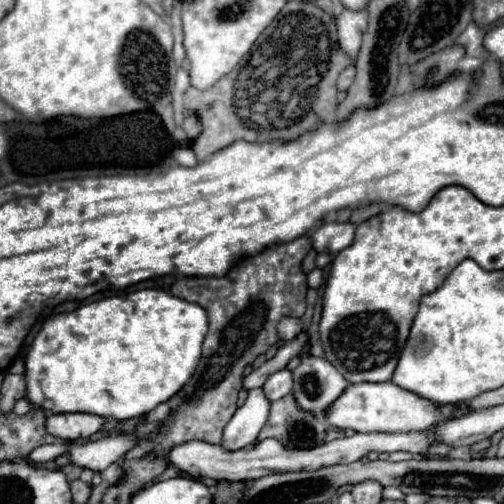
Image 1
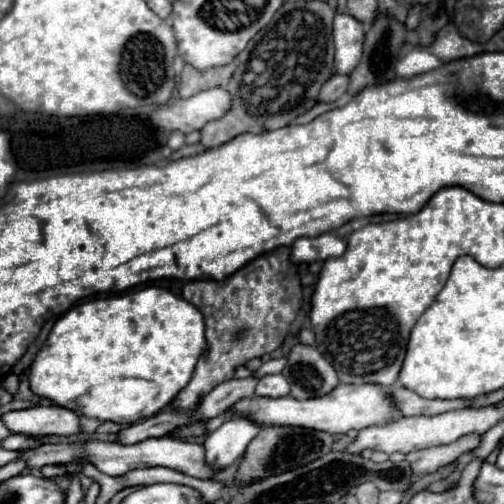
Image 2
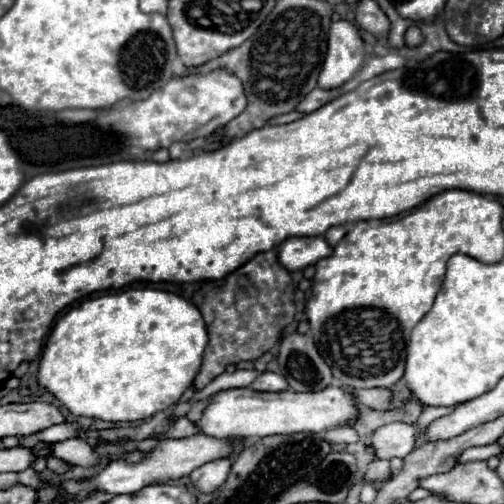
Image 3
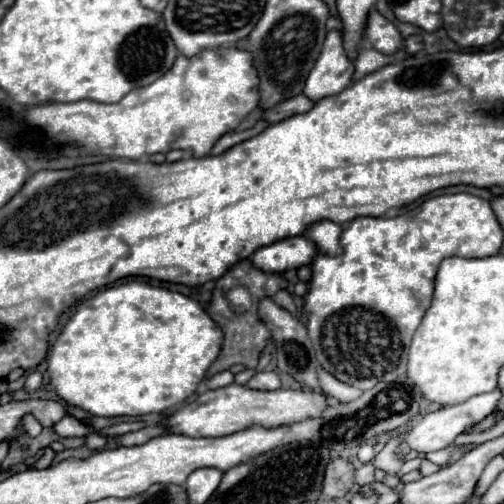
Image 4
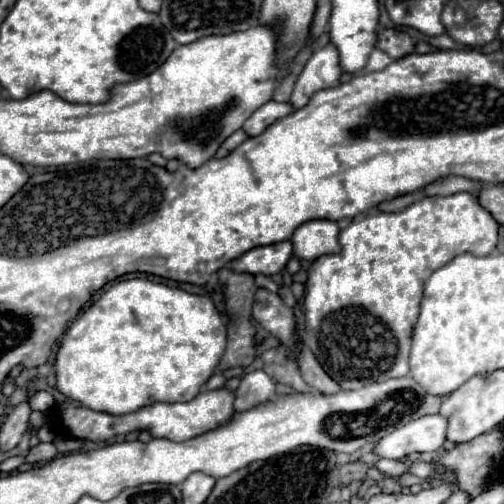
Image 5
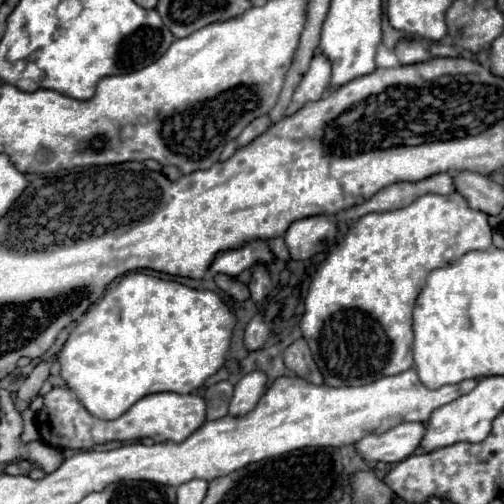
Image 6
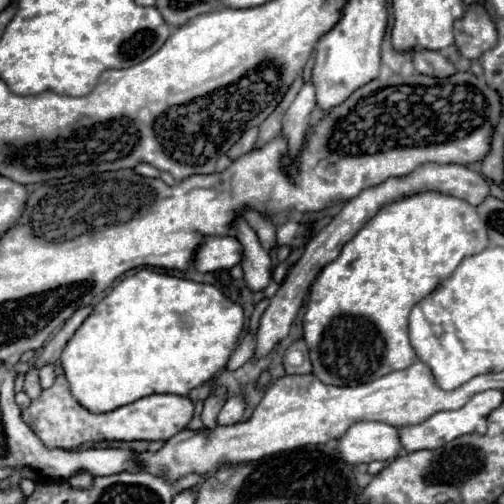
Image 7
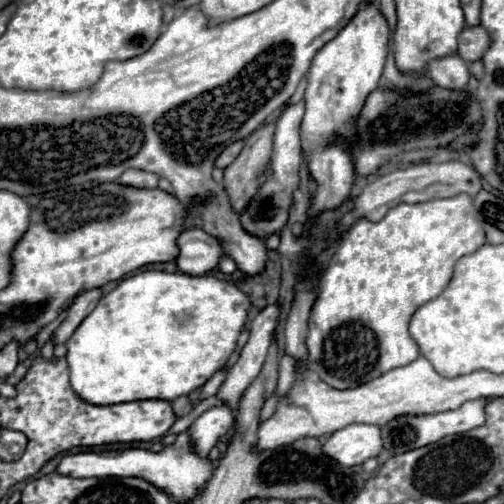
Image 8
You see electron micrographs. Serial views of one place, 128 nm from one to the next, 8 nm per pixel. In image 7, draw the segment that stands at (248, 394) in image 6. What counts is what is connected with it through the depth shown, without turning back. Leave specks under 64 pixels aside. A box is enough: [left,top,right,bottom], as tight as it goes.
[216,396,246,426]

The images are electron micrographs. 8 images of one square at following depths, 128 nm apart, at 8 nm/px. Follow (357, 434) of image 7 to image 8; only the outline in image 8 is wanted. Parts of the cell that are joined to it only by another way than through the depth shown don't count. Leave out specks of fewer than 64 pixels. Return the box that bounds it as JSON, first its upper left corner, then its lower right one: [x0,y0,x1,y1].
[322,424,380,466]

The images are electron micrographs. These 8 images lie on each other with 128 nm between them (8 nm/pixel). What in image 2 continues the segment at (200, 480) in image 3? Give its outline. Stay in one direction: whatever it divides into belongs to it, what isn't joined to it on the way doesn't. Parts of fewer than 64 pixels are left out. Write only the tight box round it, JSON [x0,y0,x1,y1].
[204,416,260,470]

